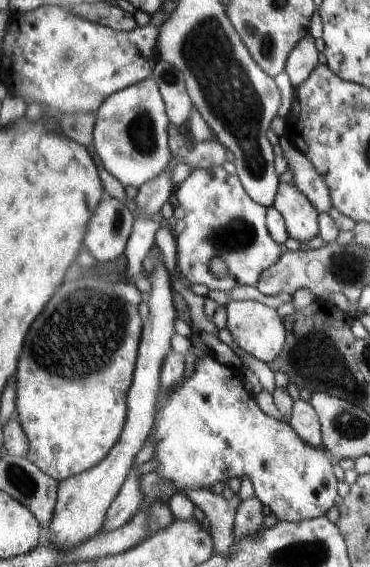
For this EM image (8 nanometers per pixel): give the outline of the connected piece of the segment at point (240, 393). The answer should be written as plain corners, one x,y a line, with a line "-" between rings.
192,334
190,340
199,344
198,358
192,376
180,385
174,385
170,394
161,397
162,387
155,406
152,434
156,440
153,459
157,462
155,471
164,480
170,480
176,490
190,488
197,491
212,490
218,482
227,483
230,478
250,479
255,497
268,506
280,521
296,522
316,517
326,517
326,512
334,506
337,495
337,478
333,461
320,449
305,443
284,421
266,415
255,401
253,394
243,383
242,372
230,365
216,361
212,352
200,339
200,334

